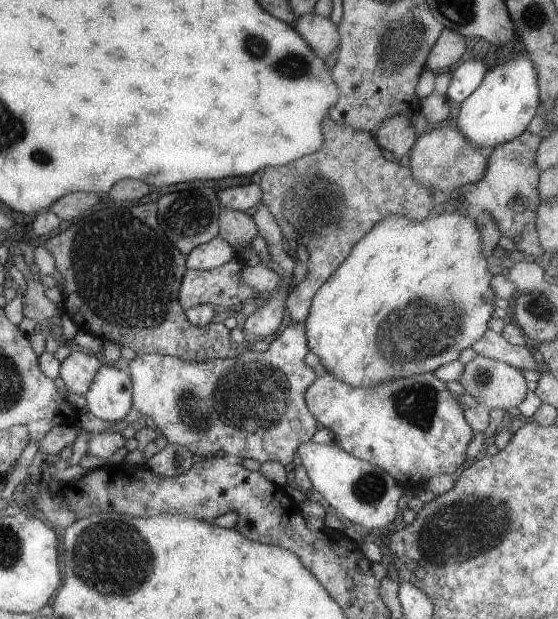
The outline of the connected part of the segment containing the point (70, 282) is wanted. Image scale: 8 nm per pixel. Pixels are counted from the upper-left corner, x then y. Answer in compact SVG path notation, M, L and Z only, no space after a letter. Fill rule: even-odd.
M125 203L121 207L113 205L82 215L68 229L46 240L45 249L51 252L64 279L64 313L75 323L78 331L131 348L137 356L154 353L186 362L207 362L230 357L233 343L230 330L223 322L209 322L197 327L187 319L185 310L180 306L178 295L187 271L187 256L168 240L155 213L155 203L137 207L125 207Z

